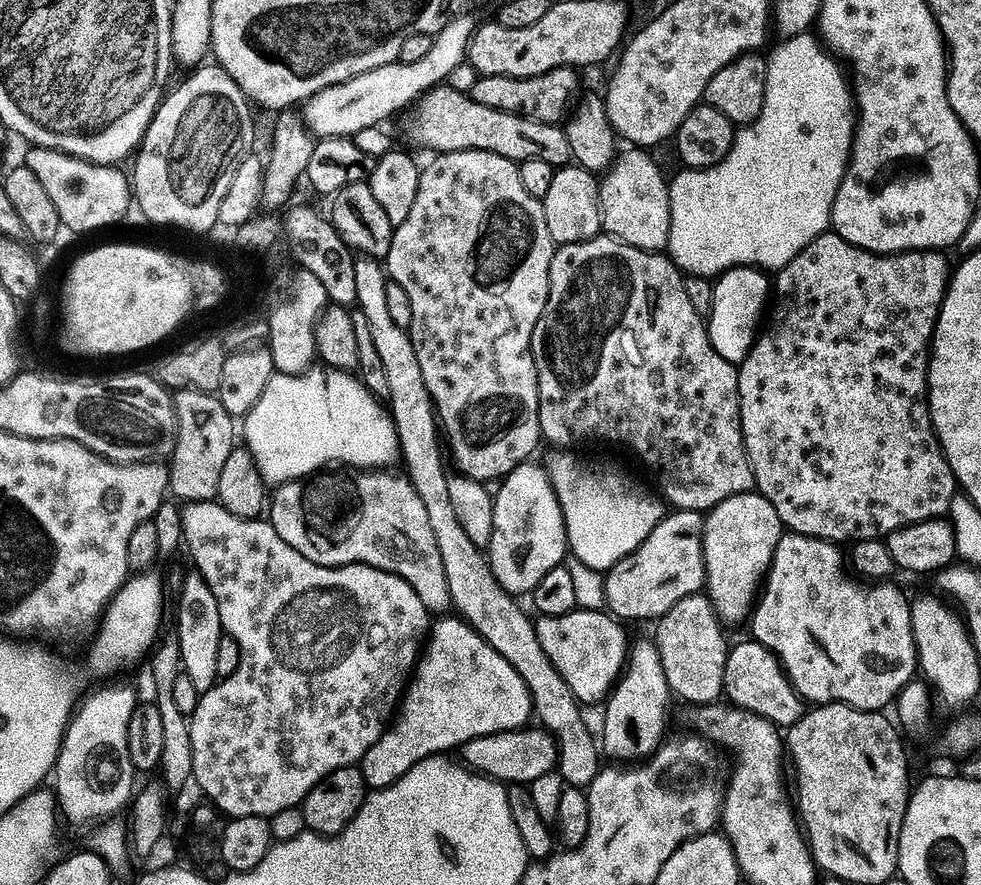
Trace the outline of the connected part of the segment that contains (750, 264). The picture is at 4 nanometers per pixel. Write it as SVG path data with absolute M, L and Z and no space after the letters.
M815 35L794 36L780 43L784 44L778 45L776 49L773 47L772 56L767 57L766 102L762 106L762 114L753 124L741 127L738 131L737 125L732 124L730 118L725 118L720 111L701 106L695 108L686 118L686 122L682 122L682 126L676 131L674 145L676 144L676 152L680 155L681 162L688 168L704 168L701 172L680 172L676 177L671 177L668 189L672 221L667 251L670 253L672 263L689 277L719 278L731 268L758 268L768 274L779 273L780 269L785 268L795 256L802 254L806 246L810 246L812 241L817 240L832 228L832 207L836 201L840 183L848 173L848 162L852 159L852 142L856 135L854 92L841 61L827 51Z

